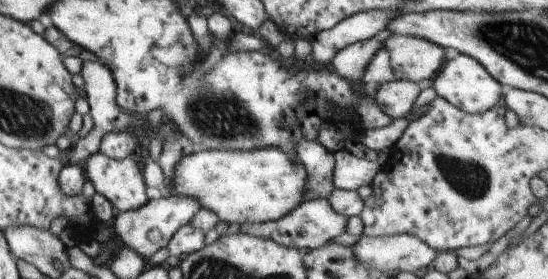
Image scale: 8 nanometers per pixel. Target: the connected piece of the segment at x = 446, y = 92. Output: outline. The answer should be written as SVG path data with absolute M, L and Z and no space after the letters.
M450 52L446 56L445 62L438 68L428 84L433 87L436 96L469 114L479 114L487 109L494 109L502 102L502 91L505 88L492 79L492 76L488 75L477 61L456 52Z

